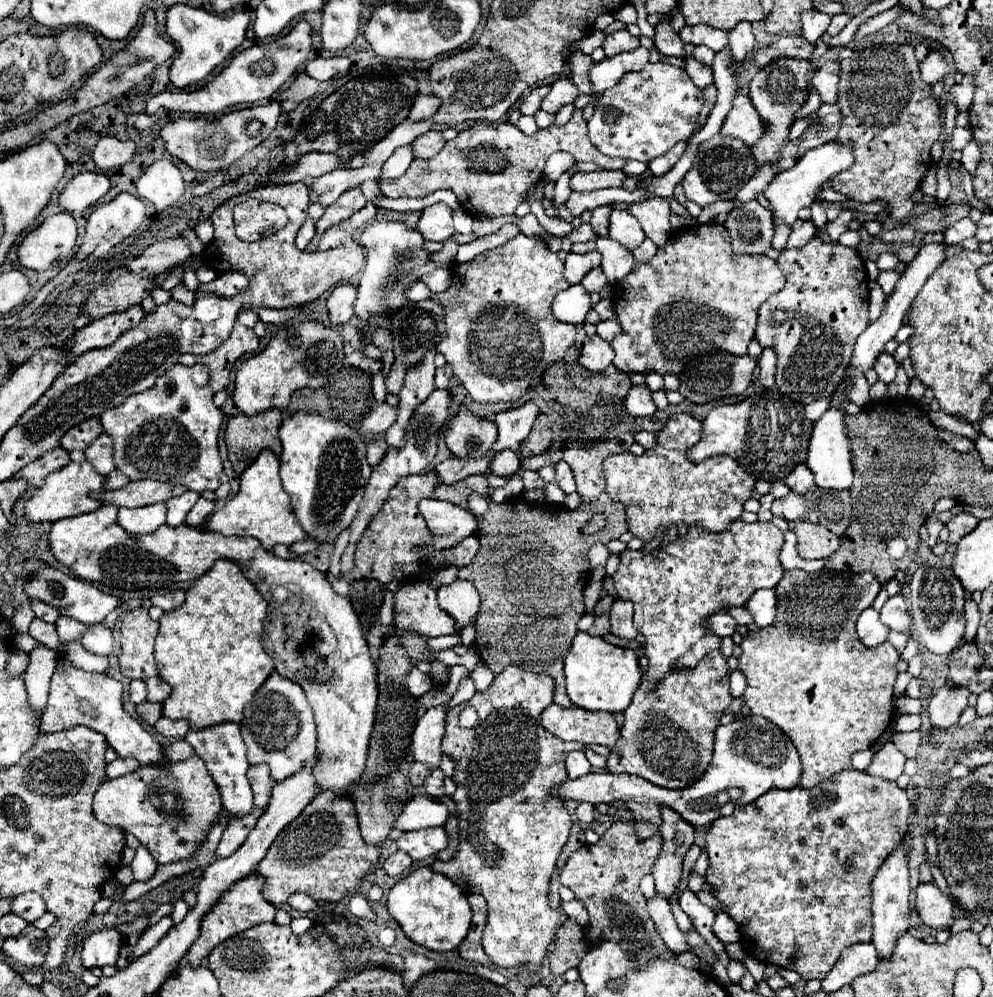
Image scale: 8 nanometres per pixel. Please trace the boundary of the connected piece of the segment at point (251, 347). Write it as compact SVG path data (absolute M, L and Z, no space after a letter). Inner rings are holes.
M241 324L233 326L233 332L229 338L211 354L205 356L193 356L193 354L181 354L181 364L205 364L211 370L211 390L219 392L225 390L229 384L229 372L235 360L247 352L255 352L259 346L259 338L251 328L245 328Z

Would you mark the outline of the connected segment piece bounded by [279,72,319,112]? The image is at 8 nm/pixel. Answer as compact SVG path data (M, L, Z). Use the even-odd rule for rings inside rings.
M301 72L301 74L297 74L295 82L293 82L287 90L283 90L283 92L279 94L279 104L283 106L285 112L289 112L289 110L293 110L297 104L301 104L305 98L313 96L318 88L319 84L317 84L313 78L309 78L305 72Z

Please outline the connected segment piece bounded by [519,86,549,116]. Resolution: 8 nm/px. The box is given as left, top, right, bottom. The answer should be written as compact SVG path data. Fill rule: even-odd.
M549 86L533 88L533 90L525 96L525 100L521 102L521 106L519 106L521 114L525 114L525 116L533 116L533 114L537 114L537 112L539 112L539 108L541 108L543 98L545 98L547 94L549 94Z

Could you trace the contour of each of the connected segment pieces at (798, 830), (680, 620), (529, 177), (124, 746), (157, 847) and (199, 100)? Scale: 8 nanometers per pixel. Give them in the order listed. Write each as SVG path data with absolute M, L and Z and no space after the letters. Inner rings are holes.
M845 770L839 772L831 780L823 780L817 784L817 788L793 788L793 790L769 790L763 796L759 796L753 804L735 808L731 816L721 816L711 824L711 830L707 834L707 854L709 854L709 870L705 874L705 880L715 886L715 898L721 900L727 908L727 914L739 924L741 932L741 944L745 952L765 964L775 964L781 968L789 968L797 972L803 980L815 980L825 976L833 964L837 962L843 948L859 942L871 940L871 880L881 868L881 864L897 850L899 844L903 844L907 826L911 816L911 800L907 798L907 792L901 790L895 782L889 782L881 776L871 776L867 772L859 770Z
M735 520L725 532L719 534L705 532L693 526L689 528L683 540L677 538L677 542L663 550L643 554L641 550L621 552L621 566L613 574L615 590L621 600L633 600L635 604L633 622L635 628L645 636L645 654L649 658L649 668L645 674L649 676L653 686L661 680L661 676L665 676L665 672L673 668L695 668L697 662L705 656L705 652L717 650L721 646L721 638L709 634L705 628L707 616L717 614L727 606L743 606L745 600L749 600L749 596L759 588L775 588L775 584L783 576L783 568L779 562L781 548L783 532L771 522L747 524L743 520Z
M575 110L565 126L549 126L537 130L533 136L525 136L517 126L509 122L481 122L467 130L461 130L455 140L449 140L445 148L429 160L413 160L407 172L399 178L379 180L379 188L387 198L423 198L435 190L447 188L459 198L461 206L473 216L507 216L517 210L525 200L527 188L541 180L543 166L553 152L569 152L577 162L595 162L601 168L621 170L625 160L609 158L601 154L587 136L587 124L583 112Z
M61 656L51 678L49 700L41 716L39 730L61 732L79 724L105 734L109 746L115 748L119 756L135 756L141 764L165 764L165 760L161 760L161 744L123 708L123 684L107 674L89 674L79 670Z
M191 756L183 762L169 762L169 768L139 766L127 776L105 780L93 800L97 820L119 826L137 836L159 864L173 864L191 858L219 822L221 810L223 802L219 788L199 756ZM151 788L159 794L159 808L151 802Z
M301 20L289 34L277 38L269 44L257 44L239 52L223 72L195 92L163 92L153 96L147 102L147 114L155 114L157 108L165 108L169 112L179 114L221 114L225 108L235 104L253 104L271 98L293 74L295 70L307 60L311 52L311 26Z

